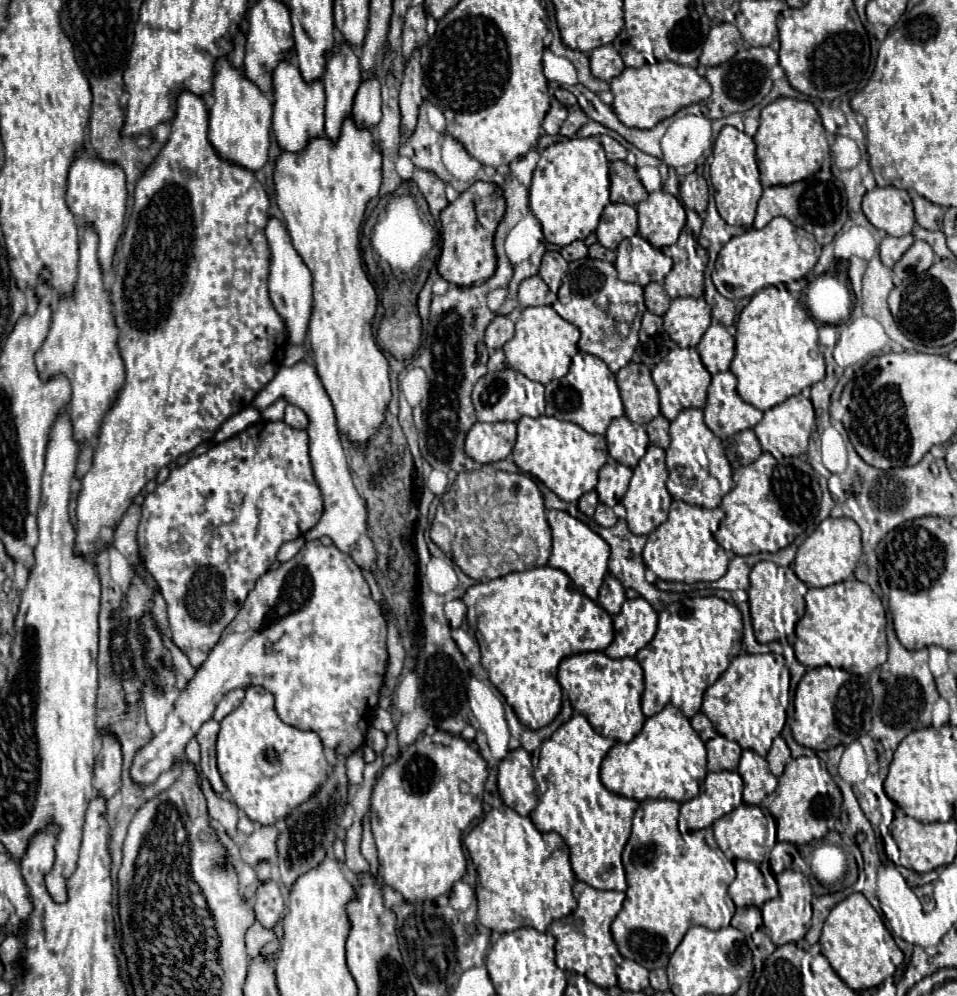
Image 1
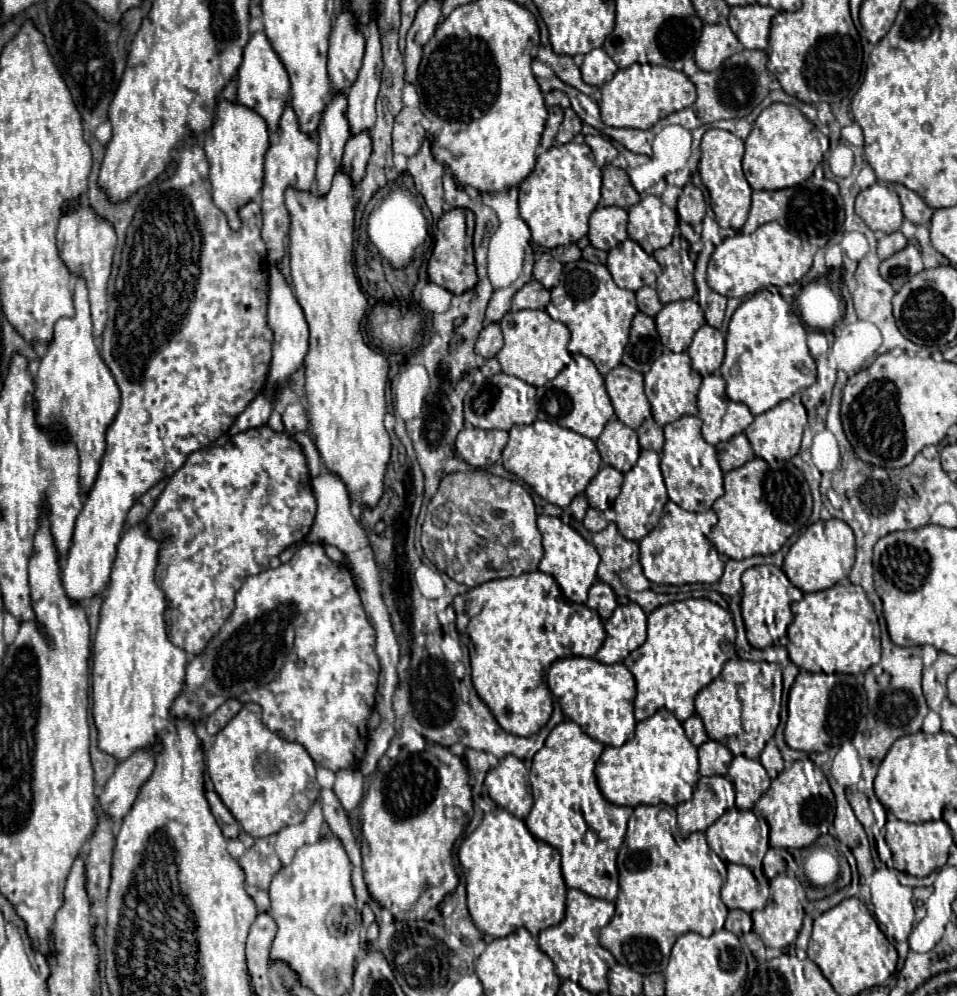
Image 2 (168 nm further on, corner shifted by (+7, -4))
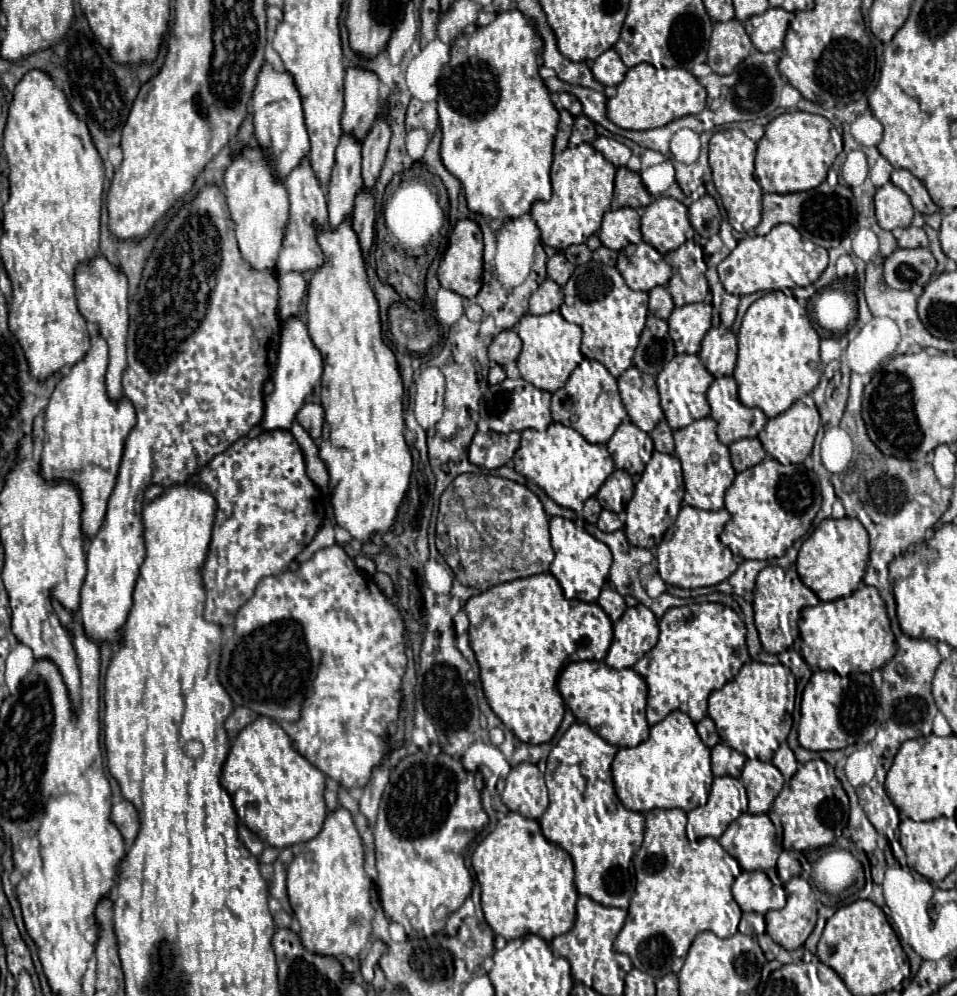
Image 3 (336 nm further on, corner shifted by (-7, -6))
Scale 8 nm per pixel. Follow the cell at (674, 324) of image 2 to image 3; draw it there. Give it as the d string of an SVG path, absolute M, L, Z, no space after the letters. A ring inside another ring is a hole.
M704 302L674 308L668 318L668 334L678 354L698 354L704 334L710 330L712 306Z

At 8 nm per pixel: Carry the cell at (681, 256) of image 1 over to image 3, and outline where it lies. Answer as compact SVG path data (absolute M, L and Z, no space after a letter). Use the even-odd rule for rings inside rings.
M691 239L664 258L674 270L668 282L674 304L684 306L692 302L702 302L708 294L708 282L704 276L707 264L703 248Z

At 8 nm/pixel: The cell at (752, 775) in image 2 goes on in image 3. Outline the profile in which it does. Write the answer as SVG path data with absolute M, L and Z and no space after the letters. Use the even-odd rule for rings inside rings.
M748 760L744 764L740 780L748 792L750 814L766 814L784 786L784 778L778 772L778 768L762 760Z

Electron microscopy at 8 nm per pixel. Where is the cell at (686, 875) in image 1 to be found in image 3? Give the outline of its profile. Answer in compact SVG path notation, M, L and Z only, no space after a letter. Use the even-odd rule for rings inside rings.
M654 809L646 814L646 834L638 856L634 856L636 870L636 894L630 900L626 924L618 938L614 940L614 950L628 954L634 968L646 970L654 978L666 974L678 974L688 948L696 934L710 930L720 938L728 938L738 931L738 922L742 916L740 906L732 898L732 884L741 874L742 869L719 844L716 838L702 838L690 841L686 836L687 814L684 810Z

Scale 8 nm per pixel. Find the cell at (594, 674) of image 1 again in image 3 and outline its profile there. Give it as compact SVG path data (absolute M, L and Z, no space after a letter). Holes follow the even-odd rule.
M584 660L568 664L560 678L558 690L574 712L578 722L588 724L594 732L598 732L606 742L614 746L638 746L648 738L648 722L646 722L646 696L648 686L644 678L634 668L614 670L604 662Z

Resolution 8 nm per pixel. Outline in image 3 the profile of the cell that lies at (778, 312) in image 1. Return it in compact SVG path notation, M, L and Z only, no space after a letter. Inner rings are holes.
M768 292L746 310L738 330L738 364L734 370L738 396L744 406L756 406L768 418L774 418L796 400L808 396L818 386L822 370L818 332L812 328L806 308L794 296Z

